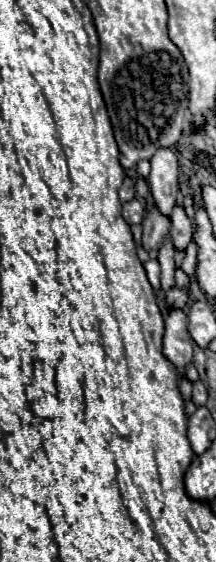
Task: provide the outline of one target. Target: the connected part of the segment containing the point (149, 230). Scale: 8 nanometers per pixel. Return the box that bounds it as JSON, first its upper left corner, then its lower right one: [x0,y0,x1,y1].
[141,209,171,251]

